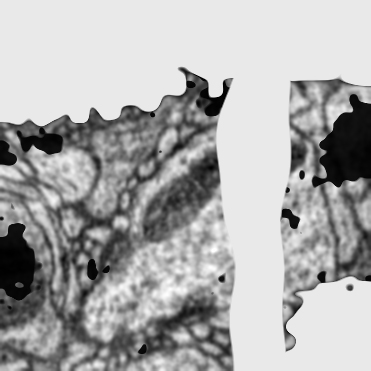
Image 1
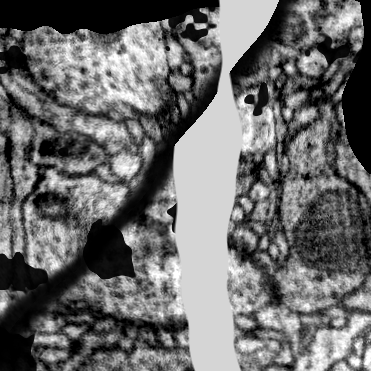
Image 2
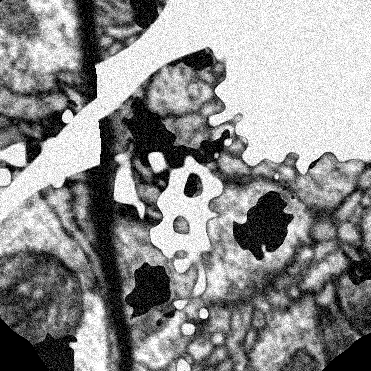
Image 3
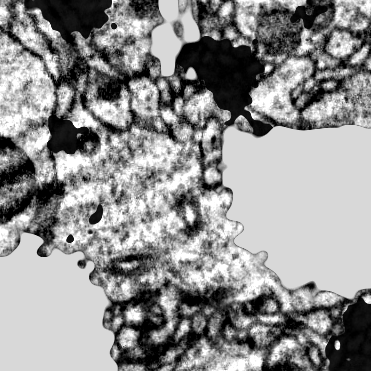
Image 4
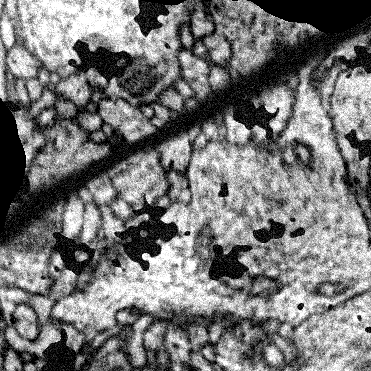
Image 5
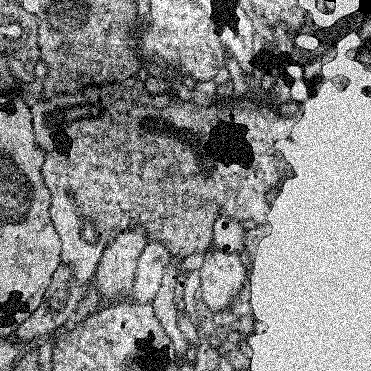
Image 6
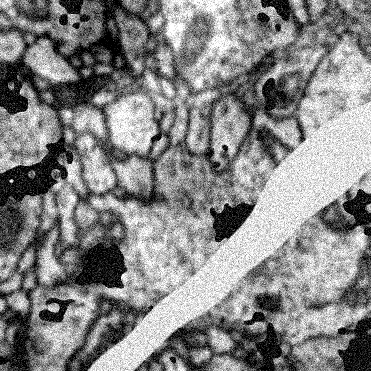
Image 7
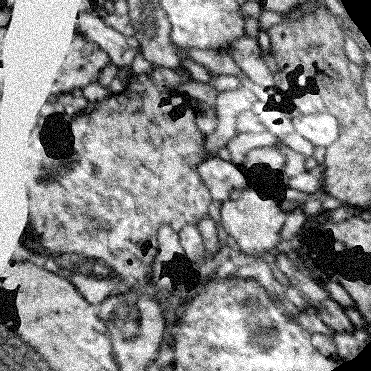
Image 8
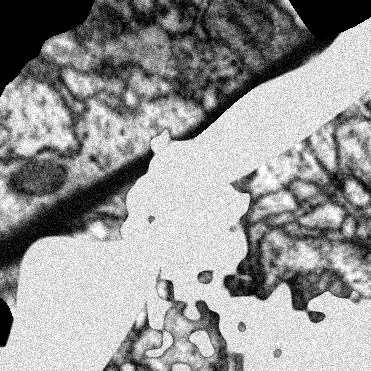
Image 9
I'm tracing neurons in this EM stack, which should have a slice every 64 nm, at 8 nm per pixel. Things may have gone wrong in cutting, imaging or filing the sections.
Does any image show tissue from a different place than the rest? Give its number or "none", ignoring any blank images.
9

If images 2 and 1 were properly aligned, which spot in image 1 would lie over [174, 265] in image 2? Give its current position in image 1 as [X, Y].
[106, 286]

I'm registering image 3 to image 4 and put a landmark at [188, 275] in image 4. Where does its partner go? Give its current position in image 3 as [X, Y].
[217, 281]

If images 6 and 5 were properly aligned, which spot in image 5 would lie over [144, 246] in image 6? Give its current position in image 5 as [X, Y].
[246, 147]

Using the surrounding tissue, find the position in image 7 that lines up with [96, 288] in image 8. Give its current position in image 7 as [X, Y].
[291, 142]

